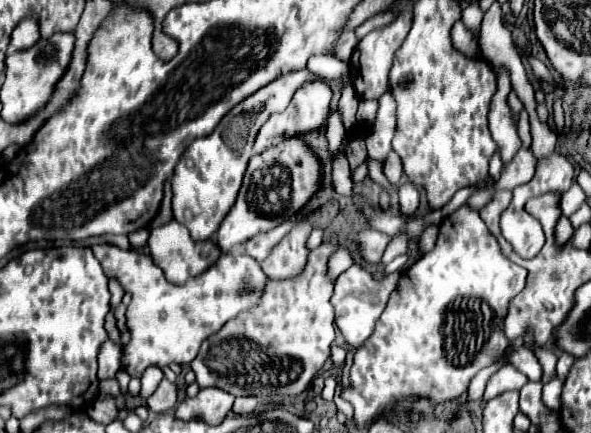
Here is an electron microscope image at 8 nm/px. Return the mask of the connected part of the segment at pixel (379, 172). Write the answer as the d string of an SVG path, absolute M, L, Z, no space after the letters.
M368 157L368 176L380 186L389 192L389 189L393 189L397 193L394 185L389 183L388 179L383 172L383 162L371 159Z

